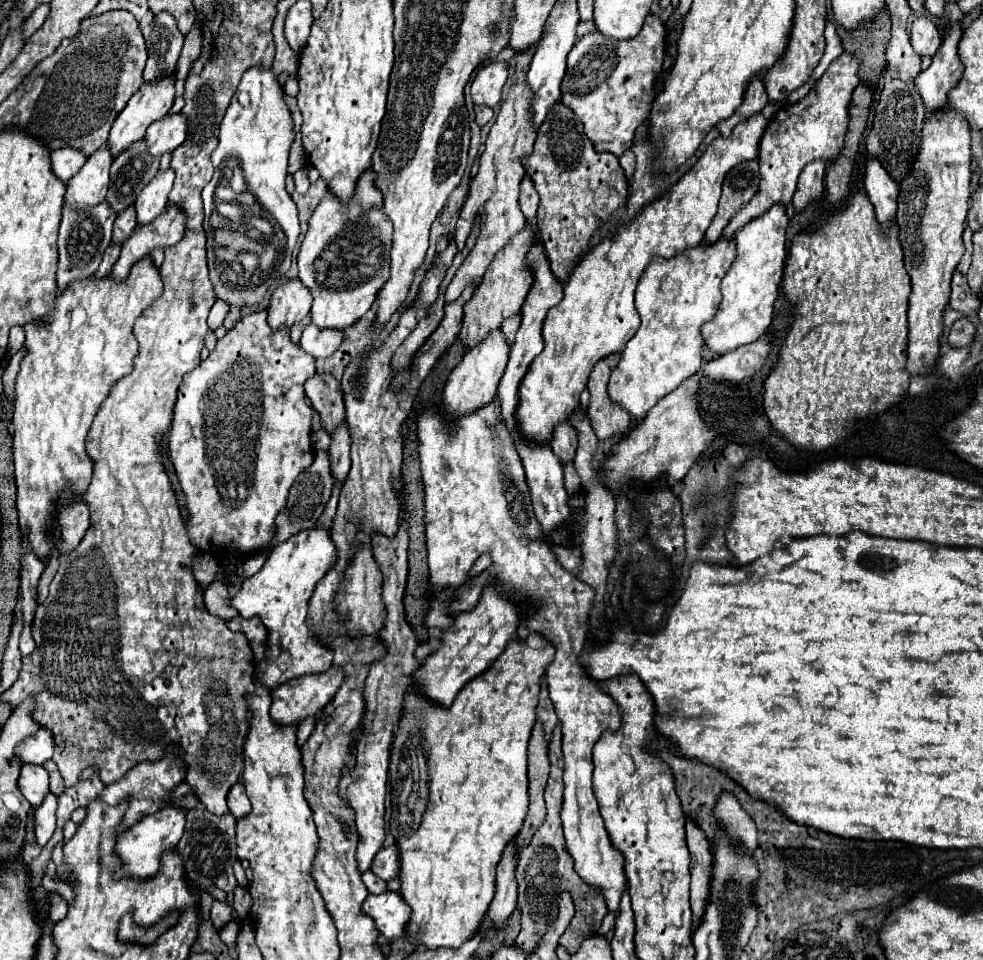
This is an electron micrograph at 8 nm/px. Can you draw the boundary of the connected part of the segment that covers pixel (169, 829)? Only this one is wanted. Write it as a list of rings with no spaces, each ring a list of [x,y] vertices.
[[[165,806],[159,812],[145,816],[127,832],[123,832],[121,838],[117,838],[117,854],[123,860],[123,868],[117,872],[117,878],[119,876],[153,876],[159,868],[161,850],[177,846],[185,828],[185,814],[187,810],[181,806]]]

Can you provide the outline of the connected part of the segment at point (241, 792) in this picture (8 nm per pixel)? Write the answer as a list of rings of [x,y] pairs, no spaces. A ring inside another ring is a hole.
[[[241,782],[231,786],[231,790],[227,794],[227,804],[229,804],[229,810],[235,814],[235,818],[241,818],[241,816],[249,814],[251,802],[249,802],[249,798],[245,794],[245,786]]]

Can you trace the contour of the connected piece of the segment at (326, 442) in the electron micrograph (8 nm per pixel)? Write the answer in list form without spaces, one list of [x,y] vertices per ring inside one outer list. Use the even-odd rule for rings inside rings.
[[[317,430],[311,433],[311,444],[313,449],[328,450],[330,445],[330,436],[324,430]]]

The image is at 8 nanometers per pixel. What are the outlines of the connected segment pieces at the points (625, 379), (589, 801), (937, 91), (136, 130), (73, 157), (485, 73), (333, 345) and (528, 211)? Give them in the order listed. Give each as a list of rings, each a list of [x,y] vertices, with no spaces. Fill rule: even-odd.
[[[721,238],[713,246],[697,246],[671,260],[655,258],[641,276],[635,294],[641,326],[621,352],[621,360],[607,388],[609,398],[637,422],[645,418],[659,398],[675,390],[703,364],[701,326],[715,314],[715,306],[721,300],[721,278],[727,274],[733,260],[735,242]]]
[[[493,404],[457,420],[457,428],[453,432],[447,430],[443,422],[443,414],[427,408],[419,420],[419,460],[421,460],[421,474],[425,484],[425,536],[427,536],[427,562],[429,562],[429,590],[427,590],[427,604],[429,612],[425,616],[425,626],[447,630],[453,624],[453,616],[465,610],[473,610],[481,598],[481,590],[489,584],[495,586],[497,594],[513,600],[521,606],[521,614],[525,614],[523,622],[519,624],[519,638],[525,638],[531,632],[543,634],[551,640],[557,648],[555,660],[547,666],[547,684],[549,696],[555,704],[555,712],[563,724],[563,758],[565,758],[565,798],[563,798],[563,830],[567,840],[567,850],[575,860],[577,874],[591,886],[597,886],[605,894],[607,908],[617,914],[619,898],[625,888],[625,872],[623,872],[623,856],[617,852],[613,842],[609,840],[609,832],[603,824],[597,798],[593,794],[593,746],[605,730],[617,730],[619,726],[619,706],[609,696],[597,688],[597,682],[589,678],[587,670],[583,668],[581,652],[587,642],[589,634],[589,610],[593,608],[593,588],[581,582],[575,574],[563,570],[559,562],[553,558],[547,540],[543,538],[543,530],[535,518],[529,488],[525,484],[525,472],[521,458],[515,450],[513,438],[503,424],[497,420],[493,412]],[[481,554],[491,556],[491,566],[481,572],[479,576],[469,576],[475,560]]]
[[[953,26],[945,36],[945,46],[941,46],[941,54],[933,58],[931,66],[917,76],[917,90],[923,100],[927,112],[939,112],[947,106],[947,94],[953,86],[959,84],[963,66],[957,56],[957,44],[961,40],[961,26]]]
[[[175,76],[165,78],[161,86],[145,86],[133,94],[121,114],[115,118],[107,146],[113,156],[119,156],[137,140],[143,140],[145,130],[155,122],[167,116],[169,108],[173,106],[175,96]]]
[[[65,148],[65,150],[57,150],[51,154],[53,174],[61,178],[61,182],[67,182],[69,178],[73,178],[83,168],[85,162],[87,162],[87,156],[81,154],[79,150]]]
[[[491,62],[481,68],[471,84],[471,98],[475,104],[485,104],[495,108],[501,104],[503,86],[507,82],[507,64],[505,62]]]
[[[309,324],[301,336],[301,348],[309,352],[315,360],[329,358],[341,346],[341,342],[343,342],[341,330],[321,330],[313,324]]]
[[[525,176],[523,184],[521,184],[521,196],[519,196],[519,206],[521,206],[521,212],[527,216],[527,220],[531,222],[537,214],[537,204],[539,204],[539,194],[533,186],[531,180],[527,180],[529,176]]]

